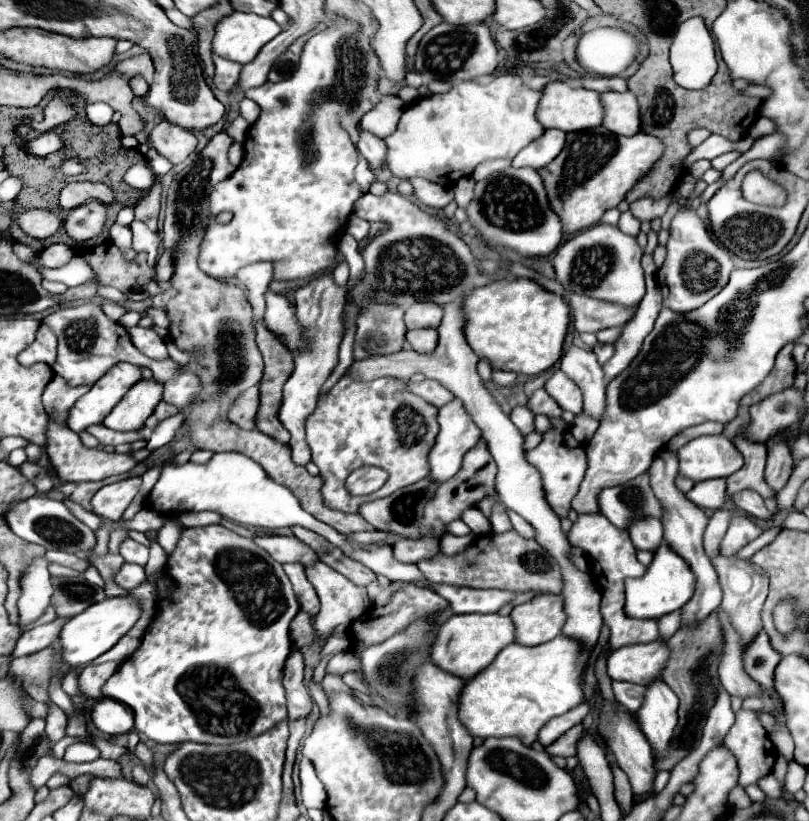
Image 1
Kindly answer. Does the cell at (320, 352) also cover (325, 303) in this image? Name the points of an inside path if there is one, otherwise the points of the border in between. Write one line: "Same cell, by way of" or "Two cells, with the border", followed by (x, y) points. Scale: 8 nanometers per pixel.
Same cell, by way of (323, 328)

